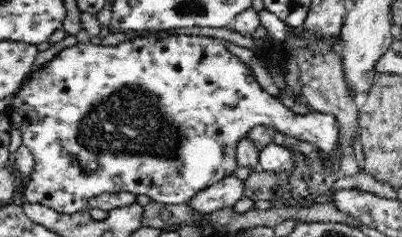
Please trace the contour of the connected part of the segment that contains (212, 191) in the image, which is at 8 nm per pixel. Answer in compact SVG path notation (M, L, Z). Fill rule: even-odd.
M235 174L227 176L224 180L200 190L187 205L191 206L193 211L197 211L203 215L210 212L221 210L222 208L230 208L238 200L241 200L245 184L243 180L239 180Z

